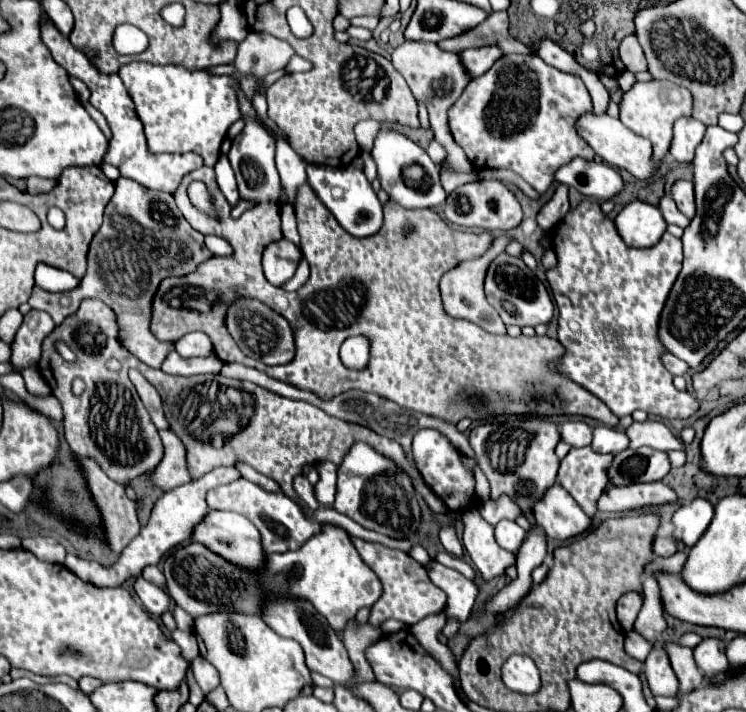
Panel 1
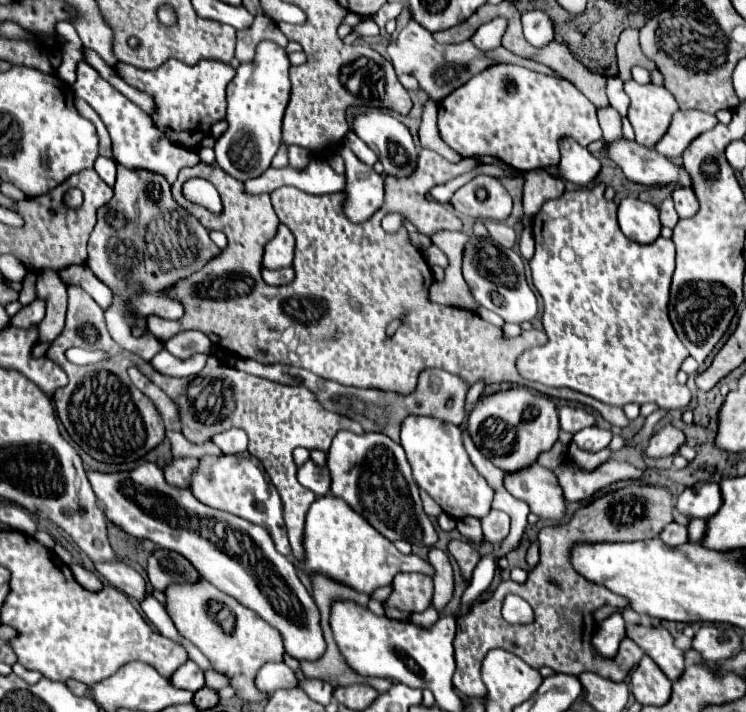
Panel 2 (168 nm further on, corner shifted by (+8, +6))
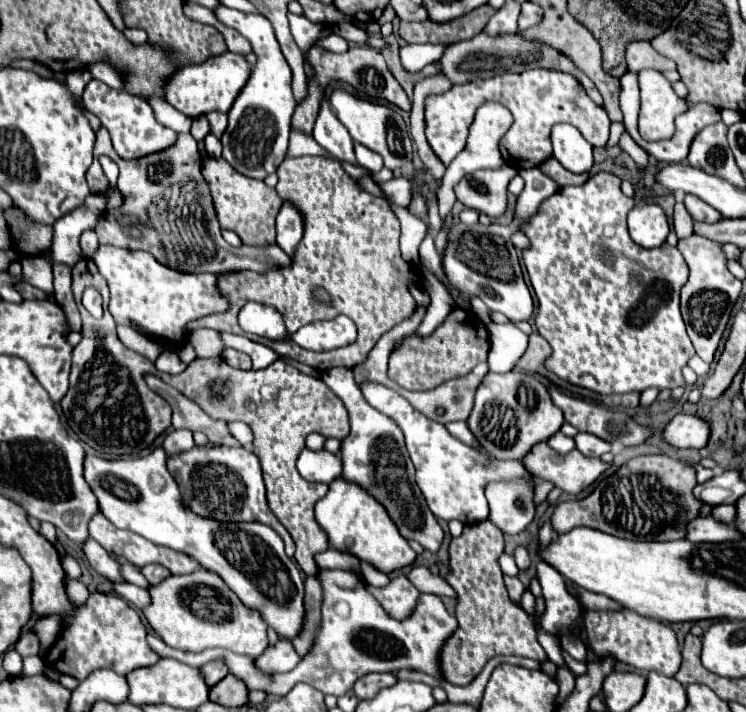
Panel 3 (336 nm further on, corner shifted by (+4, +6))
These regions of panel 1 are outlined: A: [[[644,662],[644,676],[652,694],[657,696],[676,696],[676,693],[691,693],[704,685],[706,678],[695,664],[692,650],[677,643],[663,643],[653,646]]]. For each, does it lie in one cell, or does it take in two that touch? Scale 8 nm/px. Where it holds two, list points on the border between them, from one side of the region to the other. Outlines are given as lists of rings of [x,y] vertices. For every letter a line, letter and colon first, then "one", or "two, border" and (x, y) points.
A: two, border (663, 644), (668, 661), (678, 682), (679, 691)

